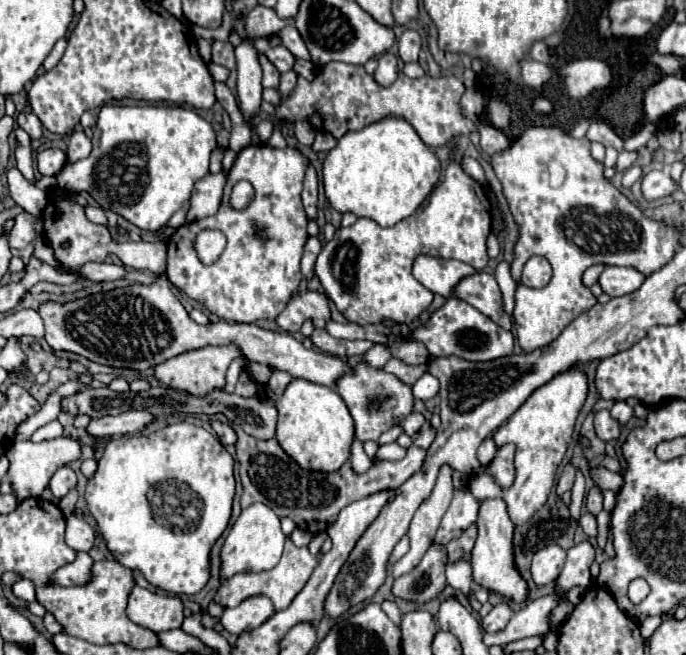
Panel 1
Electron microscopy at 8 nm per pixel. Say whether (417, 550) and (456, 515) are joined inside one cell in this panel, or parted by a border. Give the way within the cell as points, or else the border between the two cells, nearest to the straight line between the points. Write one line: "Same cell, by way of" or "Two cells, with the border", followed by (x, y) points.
Two cells, with the border (434, 543), (435, 534), (439, 529), (441, 520), (443, 519), (445, 512), (447, 512), (449, 506), (451, 505), (454, 494)

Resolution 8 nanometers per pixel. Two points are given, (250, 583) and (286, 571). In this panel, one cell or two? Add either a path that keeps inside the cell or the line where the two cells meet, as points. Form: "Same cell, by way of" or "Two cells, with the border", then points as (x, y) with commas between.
Same cell, by way of (268, 576)

